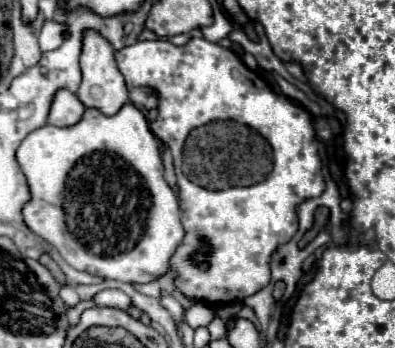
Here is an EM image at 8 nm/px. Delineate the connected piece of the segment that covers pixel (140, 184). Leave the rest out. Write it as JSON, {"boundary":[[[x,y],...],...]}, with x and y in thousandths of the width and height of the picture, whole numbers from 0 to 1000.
{"boundary":[[[339,299],[309,305],[309,316],[294,333],[263,333],[243,310],[223,310],[218,328],[208,333],[208,345],[172,368],[106,362],[66,391],[66,402],[51,414],[51,425],[41,437],[41,454],[46,454],[46,471],[56,477],[56,494],[71,511],[76,552],[81,552],[81,580],[61,598],[61,638],[76,649],[81,667],[91,667],[111,690],[122,690],[177,764],[187,764],[192,776],[213,776],[213,782],[228,782],[228,787],[243,787],[258,799],[309,805],[309,810],[385,810],[430,776],[430,741],[441,736],[441,718],[451,713],[451,701],[461,701],[461,684],[466,684],[466,655],[456,644],[451,569],[415,517],[415,477],[410,477],[410,454],[405,454],[400,397],[380,379],[365,328]]]}

